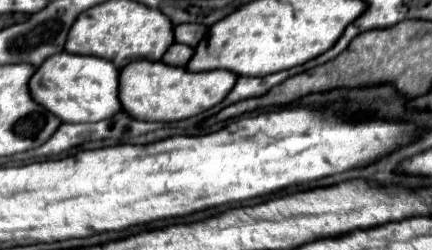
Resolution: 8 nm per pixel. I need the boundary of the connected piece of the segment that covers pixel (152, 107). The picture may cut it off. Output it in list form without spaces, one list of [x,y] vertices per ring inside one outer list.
[[[132,61],[120,69],[118,79],[118,99],[122,101],[122,111],[140,121],[178,121],[206,113],[218,105],[236,83],[236,75],[230,71],[190,73],[182,67],[164,65],[162,61]]]

